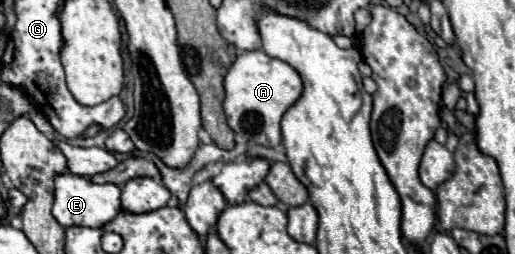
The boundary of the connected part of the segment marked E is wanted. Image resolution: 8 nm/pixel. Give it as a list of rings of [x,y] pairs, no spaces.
[[[62,174],[56,178],[56,190],[54,190],[54,218],[64,226],[88,226],[88,228],[102,228],[110,220],[116,218],[120,212],[120,188],[116,184],[92,184],[84,176],[74,174]]]

